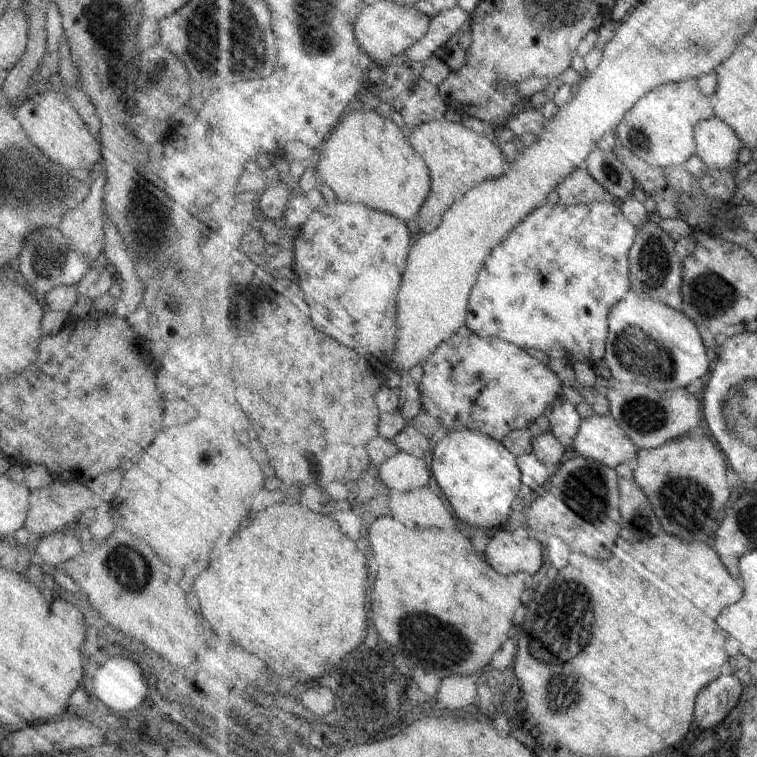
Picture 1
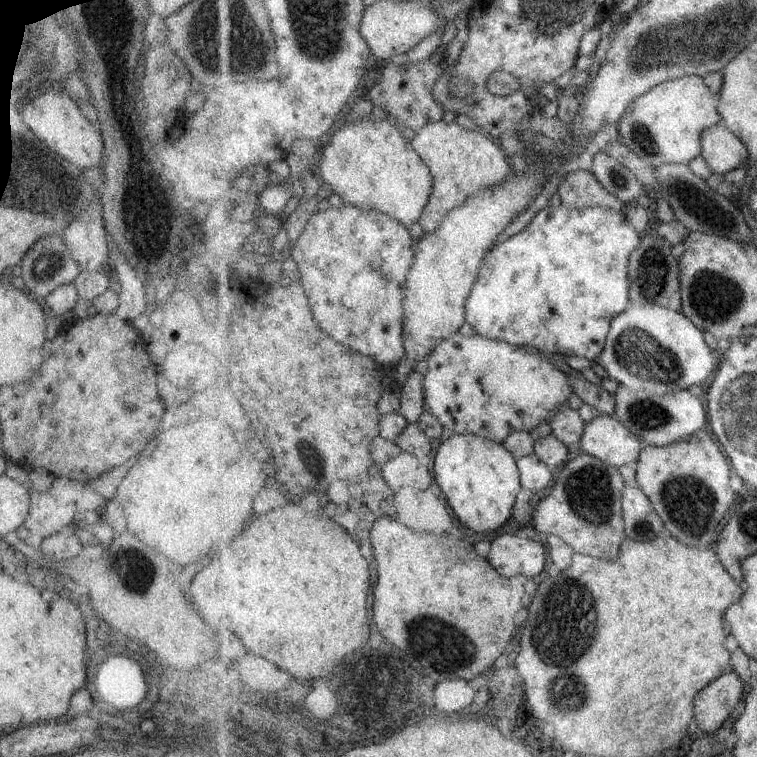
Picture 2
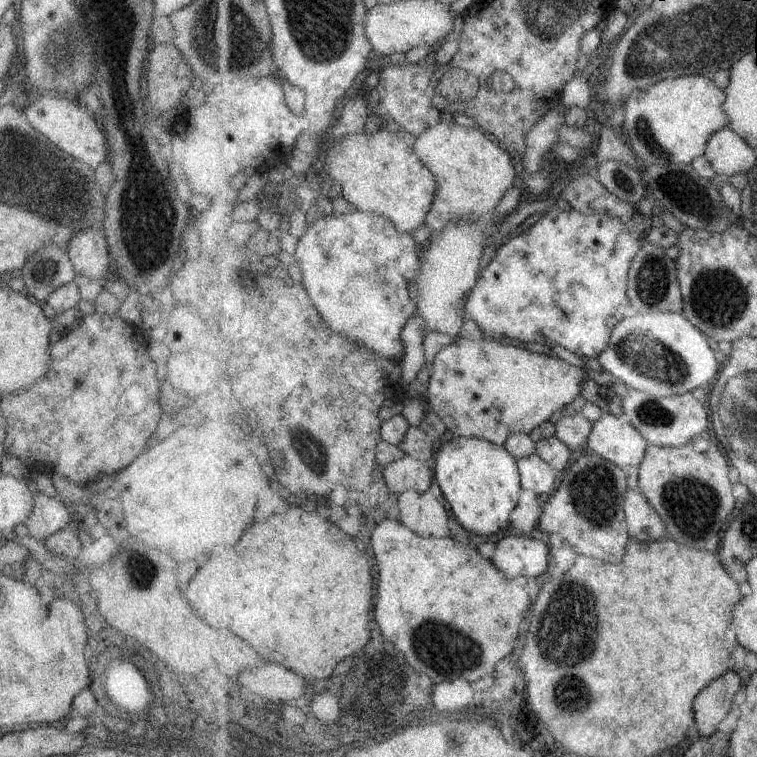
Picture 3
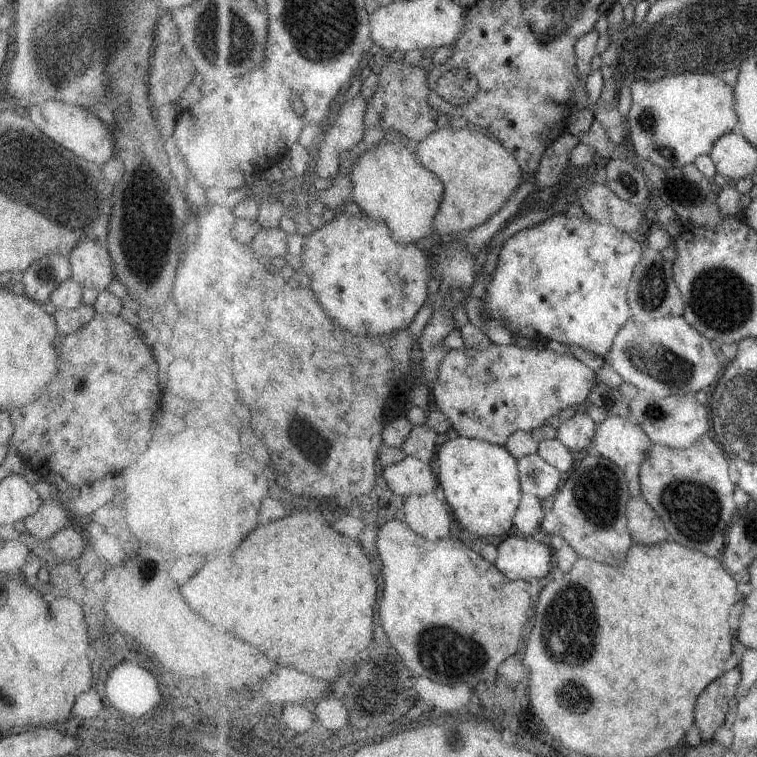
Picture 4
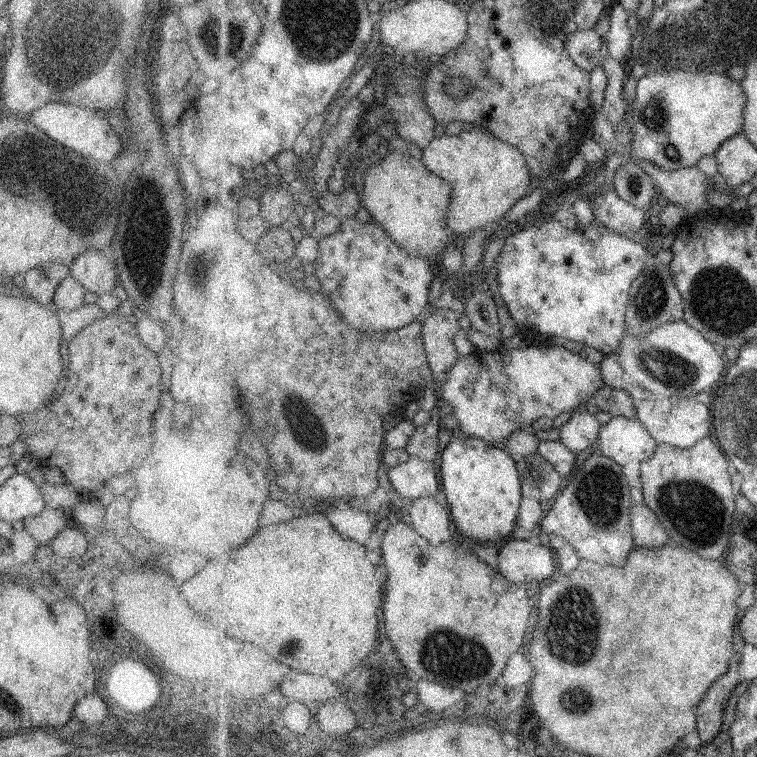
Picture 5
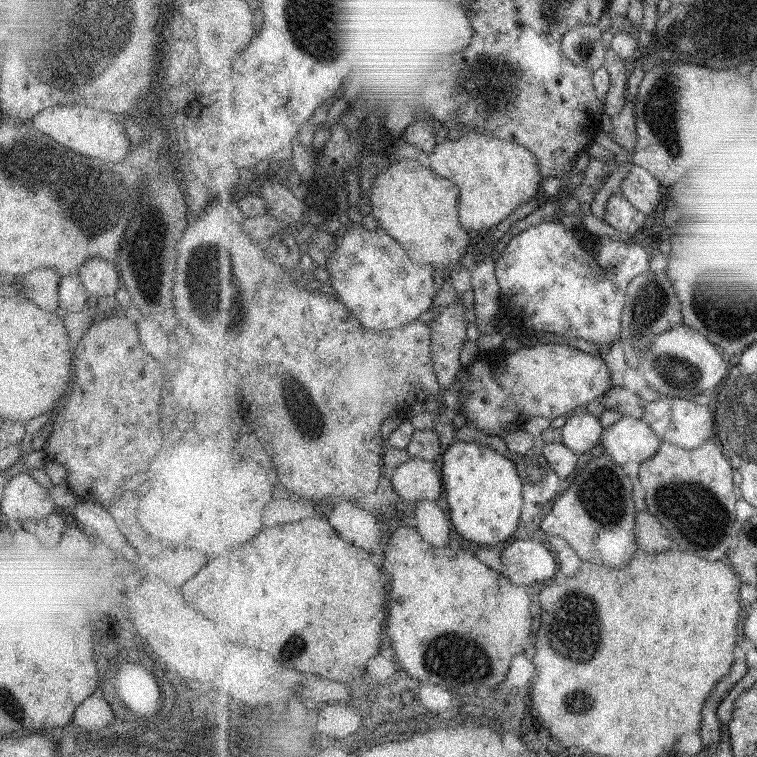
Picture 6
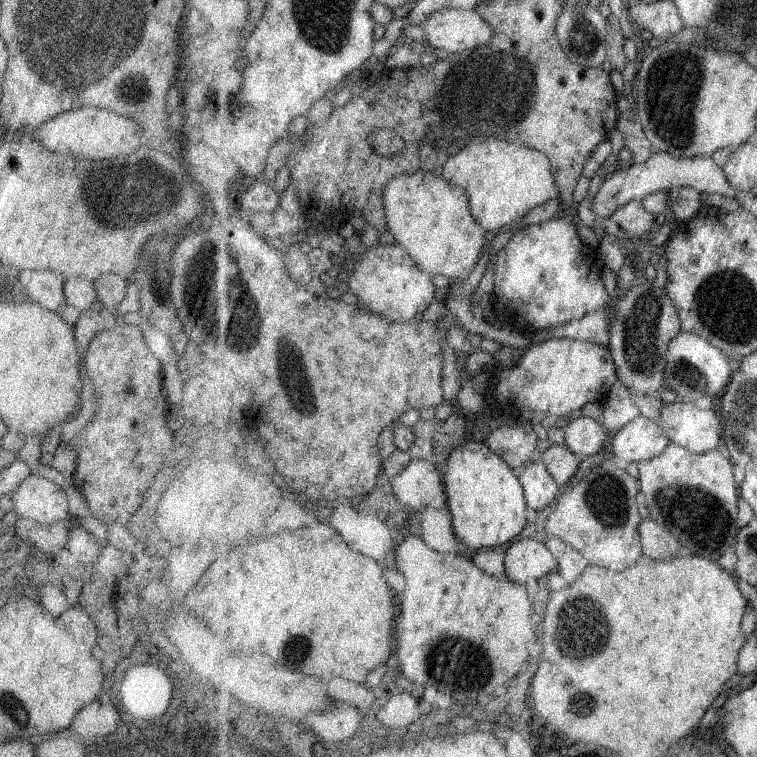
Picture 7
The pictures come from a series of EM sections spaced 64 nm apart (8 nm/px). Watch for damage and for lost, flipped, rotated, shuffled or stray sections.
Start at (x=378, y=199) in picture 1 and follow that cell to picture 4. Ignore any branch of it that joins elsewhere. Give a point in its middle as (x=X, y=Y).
(x=389, y=182)

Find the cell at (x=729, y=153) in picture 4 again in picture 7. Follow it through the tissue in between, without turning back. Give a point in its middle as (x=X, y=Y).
(x=745, y=169)

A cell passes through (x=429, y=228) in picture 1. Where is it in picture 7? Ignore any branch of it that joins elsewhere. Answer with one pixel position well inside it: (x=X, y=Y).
(x=505, y=180)

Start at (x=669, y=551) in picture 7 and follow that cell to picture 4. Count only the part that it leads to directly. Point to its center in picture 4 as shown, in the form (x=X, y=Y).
(x=646, y=525)

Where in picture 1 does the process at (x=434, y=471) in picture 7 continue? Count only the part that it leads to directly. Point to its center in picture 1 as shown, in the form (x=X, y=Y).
(x=404, y=472)

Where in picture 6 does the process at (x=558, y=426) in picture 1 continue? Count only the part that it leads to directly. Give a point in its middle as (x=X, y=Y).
(x=583, y=430)

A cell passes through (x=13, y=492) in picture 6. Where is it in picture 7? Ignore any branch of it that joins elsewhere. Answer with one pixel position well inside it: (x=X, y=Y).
(x=38, y=499)

